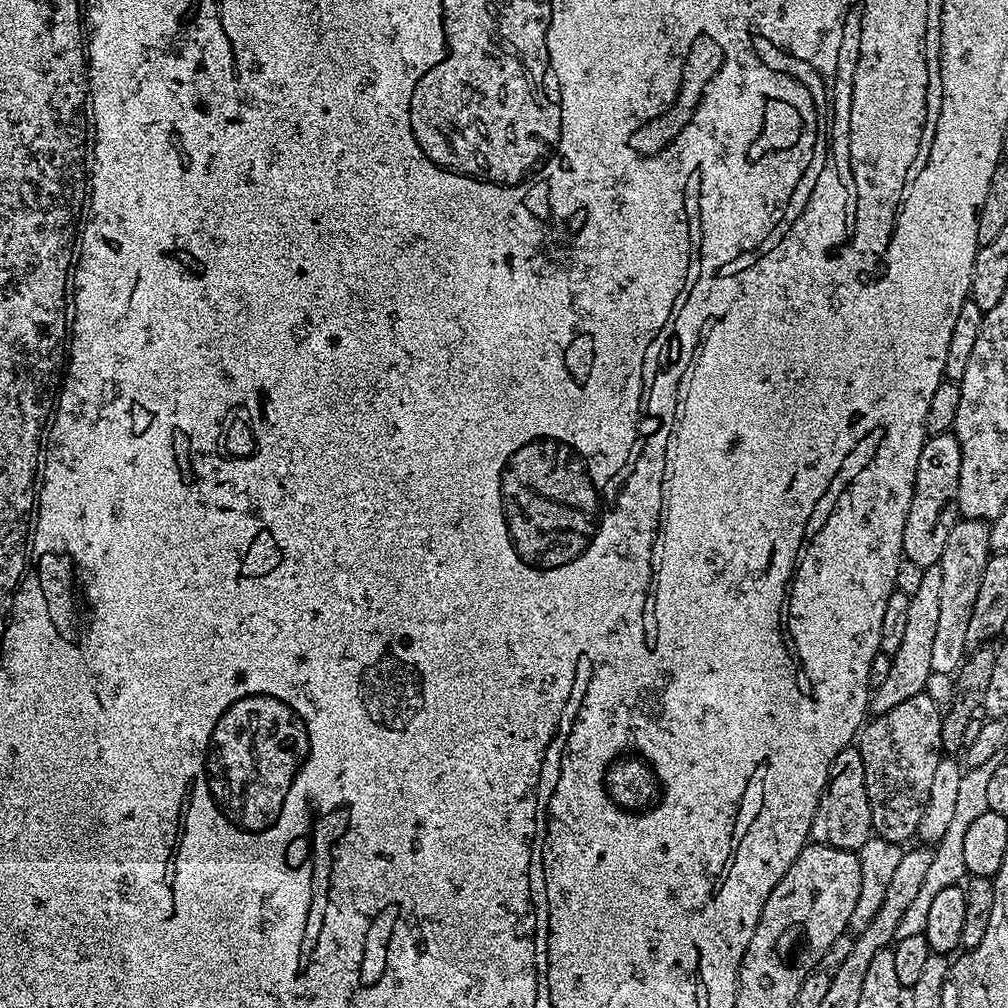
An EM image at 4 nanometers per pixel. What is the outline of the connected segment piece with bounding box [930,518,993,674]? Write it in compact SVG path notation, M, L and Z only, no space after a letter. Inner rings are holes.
M963 518L956 521L954 530L950 530L950 538L946 538L946 550L942 550L939 562L942 570L942 602L938 605L938 626L930 657L933 672L959 673L970 651L966 629L970 626L970 614L974 610L974 602L978 602L978 586L982 586L982 574L992 553L990 527L985 521Z

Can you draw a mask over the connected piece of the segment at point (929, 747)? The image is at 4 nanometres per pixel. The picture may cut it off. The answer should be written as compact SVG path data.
M922 691L914 698L906 698L906 702L894 706L894 710L873 715L863 725L858 736L858 747L862 754L862 766L866 770L866 794L872 811L872 831L877 837L904 846L909 843L908 839L912 840L917 835L922 814L930 799L934 770L942 757L941 715L941 705Z

